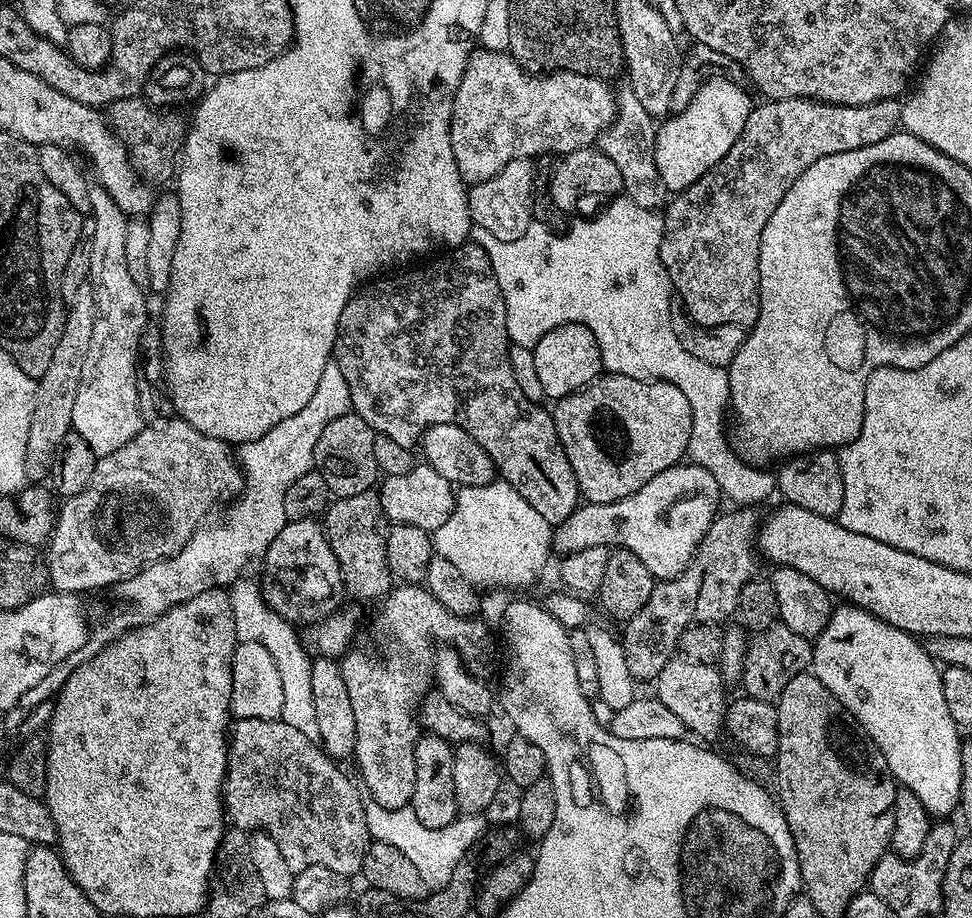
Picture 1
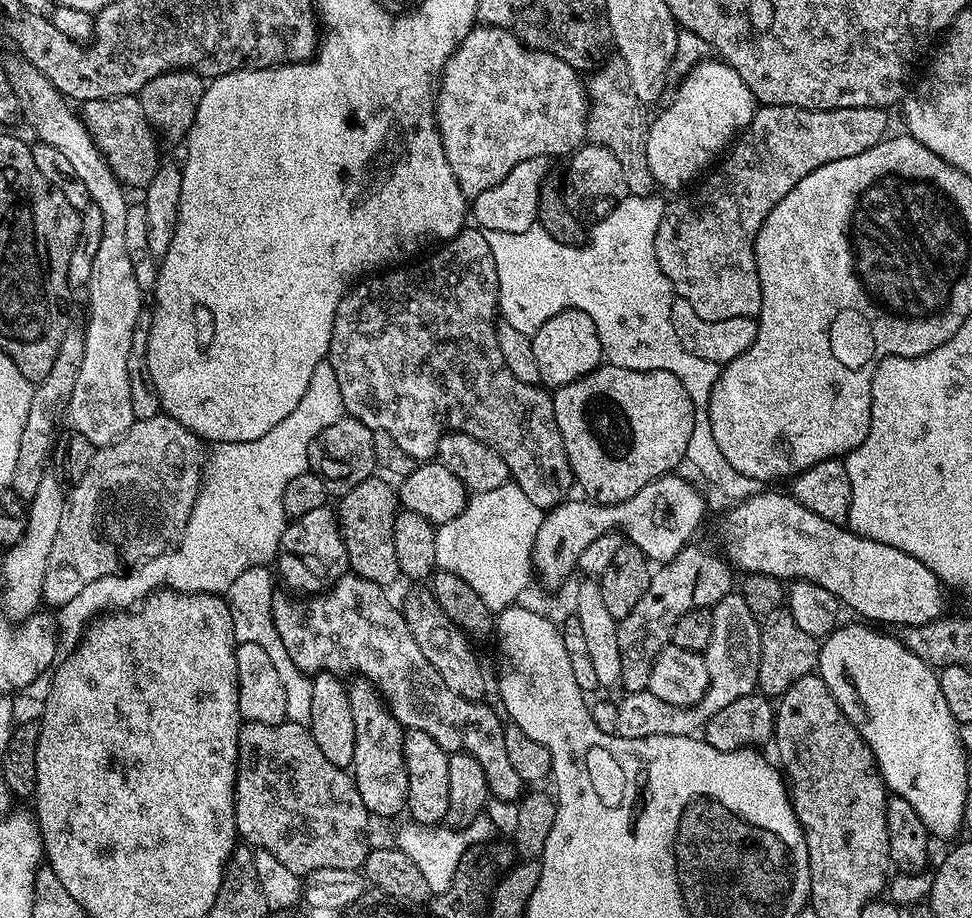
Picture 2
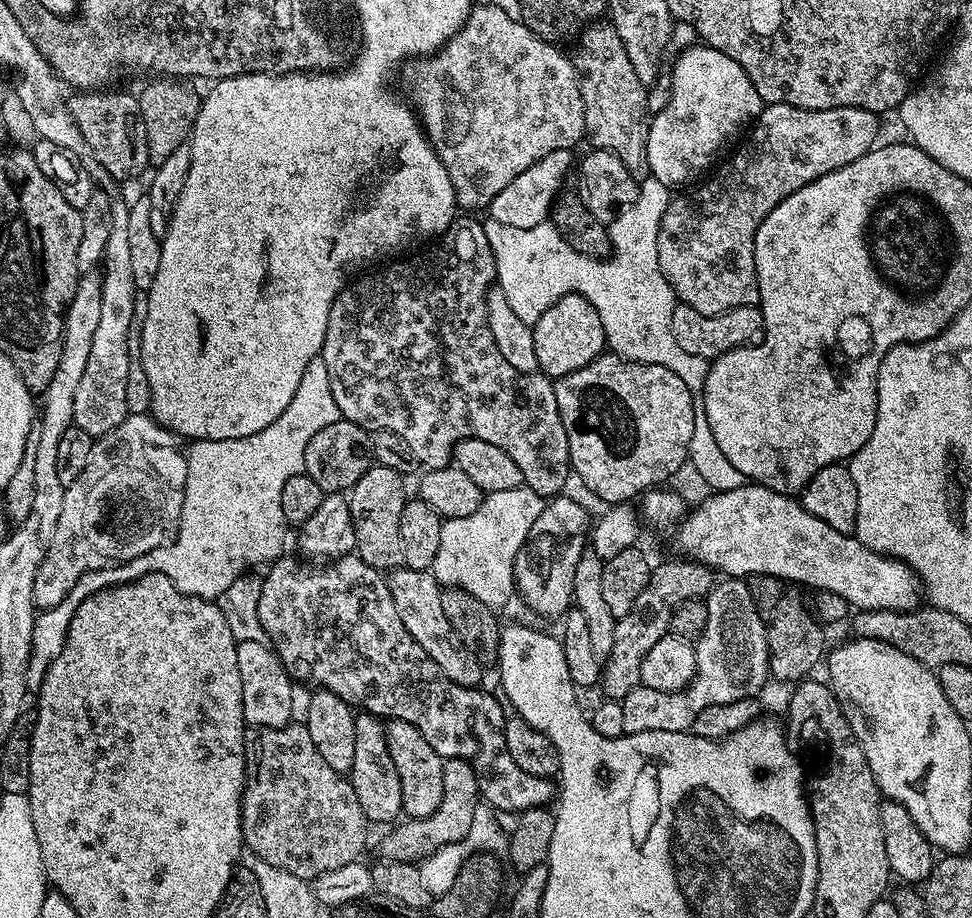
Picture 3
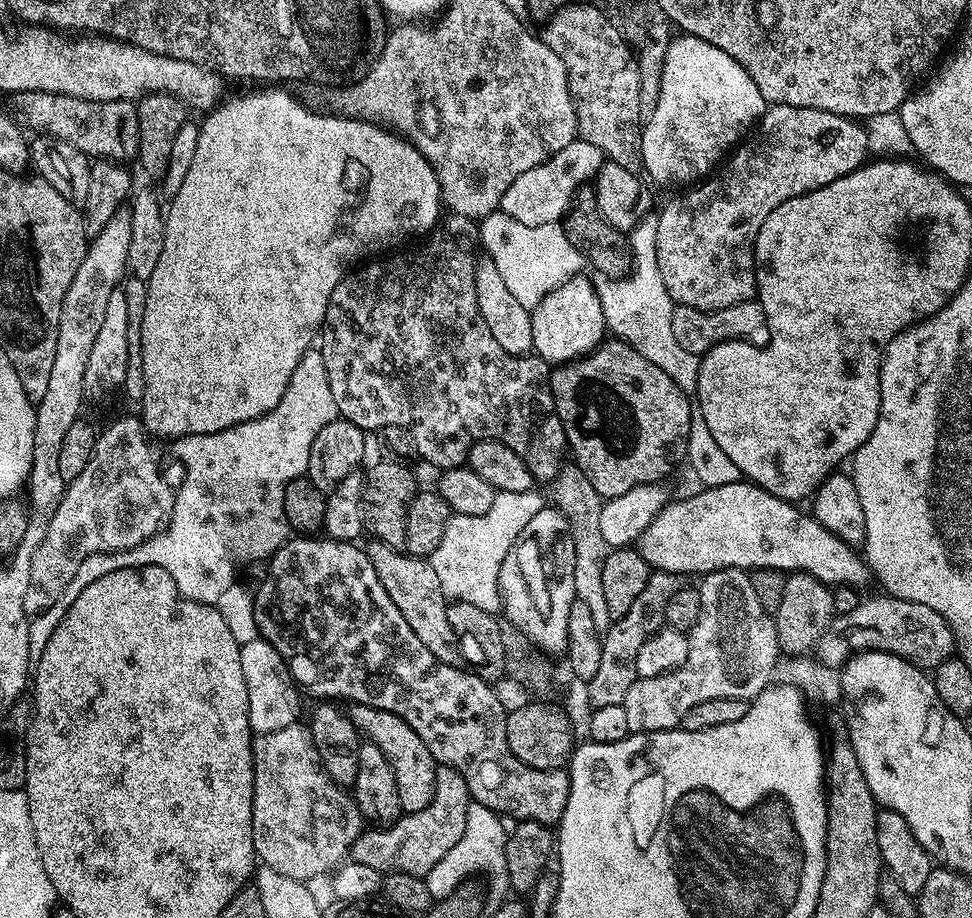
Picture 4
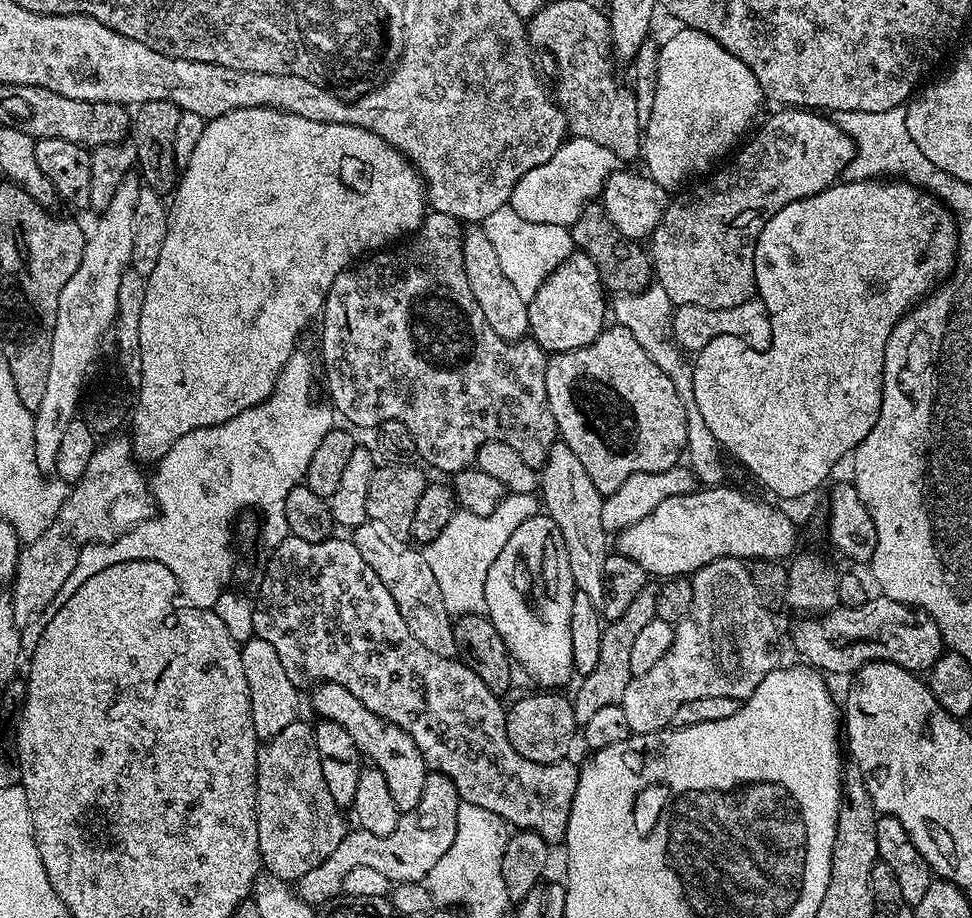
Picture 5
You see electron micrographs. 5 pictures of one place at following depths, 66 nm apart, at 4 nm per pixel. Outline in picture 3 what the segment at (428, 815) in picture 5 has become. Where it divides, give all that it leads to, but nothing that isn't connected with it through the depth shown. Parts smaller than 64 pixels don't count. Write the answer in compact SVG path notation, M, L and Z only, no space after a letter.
M462 758L445 760L442 770L442 802L438 810L434 810L434 814L421 820L405 819L404 824L397 823L395 825L397 828L384 840L383 855L390 860L419 862L439 848L466 838L470 830L470 822L474 822L474 810L480 803L482 803L480 787L468 760Z

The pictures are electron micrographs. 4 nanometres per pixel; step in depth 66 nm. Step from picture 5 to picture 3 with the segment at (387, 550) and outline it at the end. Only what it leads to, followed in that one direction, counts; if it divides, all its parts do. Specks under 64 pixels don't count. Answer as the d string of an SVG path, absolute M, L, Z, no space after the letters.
M401 566L391 569L386 579L394 610L398 610L398 618L402 618L402 626L406 626L406 630L410 630L410 638L414 638L414 642L418 642L418 646L426 650L426 654L438 666L440 675L467 688L477 687L485 669L474 653L464 647L460 633L454 630L454 626L450 626L450 618L446 618L442 611L442 585L431 571Z

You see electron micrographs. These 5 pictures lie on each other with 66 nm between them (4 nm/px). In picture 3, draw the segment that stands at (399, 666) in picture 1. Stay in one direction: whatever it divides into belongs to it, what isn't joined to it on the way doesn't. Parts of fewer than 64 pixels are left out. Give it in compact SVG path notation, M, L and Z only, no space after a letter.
M371 714L357 715L354 726L354 766L350 773L354 794L362 805L362 814L373 825L395 821L404 811L402 806L402 782L398 770L394 770L394 758L390 758L388 733L385 725Z

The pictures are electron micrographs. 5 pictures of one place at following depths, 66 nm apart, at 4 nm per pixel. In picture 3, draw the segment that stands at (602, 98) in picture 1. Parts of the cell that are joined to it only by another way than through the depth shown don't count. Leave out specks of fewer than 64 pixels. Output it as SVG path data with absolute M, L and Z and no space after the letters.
M480 2L439 52L407 61L403 91L442 166L446 166L446 174L450 174L461 209L487 209L498 190L510 186L522 170L530 170L534 162L554 154L554 150L575 149L575 144L585 139L584 103L576 66L556 48L555 43L531 32L517 17Z

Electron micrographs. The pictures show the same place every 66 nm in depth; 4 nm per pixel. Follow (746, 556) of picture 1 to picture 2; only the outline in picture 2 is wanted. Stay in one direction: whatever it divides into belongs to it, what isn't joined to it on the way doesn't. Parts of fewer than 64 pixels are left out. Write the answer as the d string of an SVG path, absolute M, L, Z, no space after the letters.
M689 542L674 559L661 563L653 571L650 586L646 586L646 594L642 594L638 606L634 606L634 610L630 610L630 614L618 622L618 651L622 654L619 687L624 688L625 693L647 689L656 656L672 644L678 618L695 607L710 610L722 597L733 591L733 565L721 553L720 556L708 548L699 548L696 542Z

